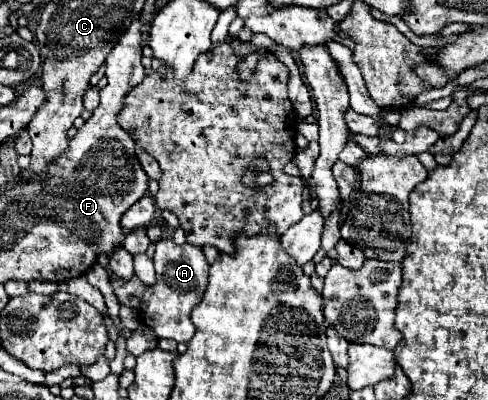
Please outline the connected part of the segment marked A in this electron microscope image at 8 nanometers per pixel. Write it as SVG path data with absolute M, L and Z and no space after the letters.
M161 238L155 244L157 284L153 288L145 288L141 296L141 316L143 322L157 334L157 338L173 338L177 342L189 342L193 338L195 326L191 324L189 314L203 298L203 292L207 288L207 270L209 264L205 260L203 248L191 244L177 246L171 238Z

